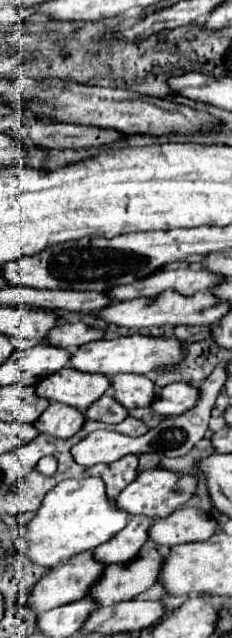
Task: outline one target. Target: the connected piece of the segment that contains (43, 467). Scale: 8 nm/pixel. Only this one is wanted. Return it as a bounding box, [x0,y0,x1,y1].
[37,456,57,476]

